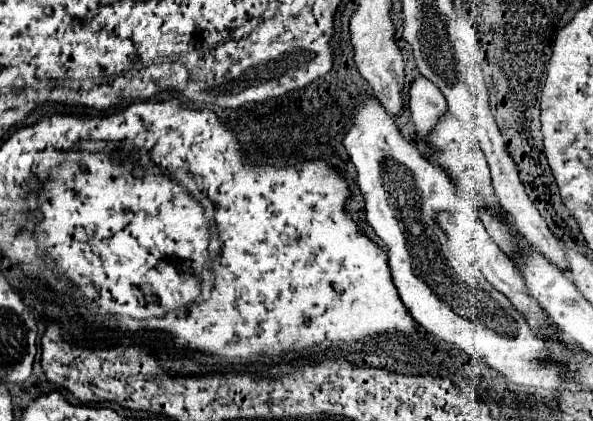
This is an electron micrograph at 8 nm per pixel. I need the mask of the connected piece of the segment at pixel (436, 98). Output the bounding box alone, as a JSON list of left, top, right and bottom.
[410,75,448,141]

